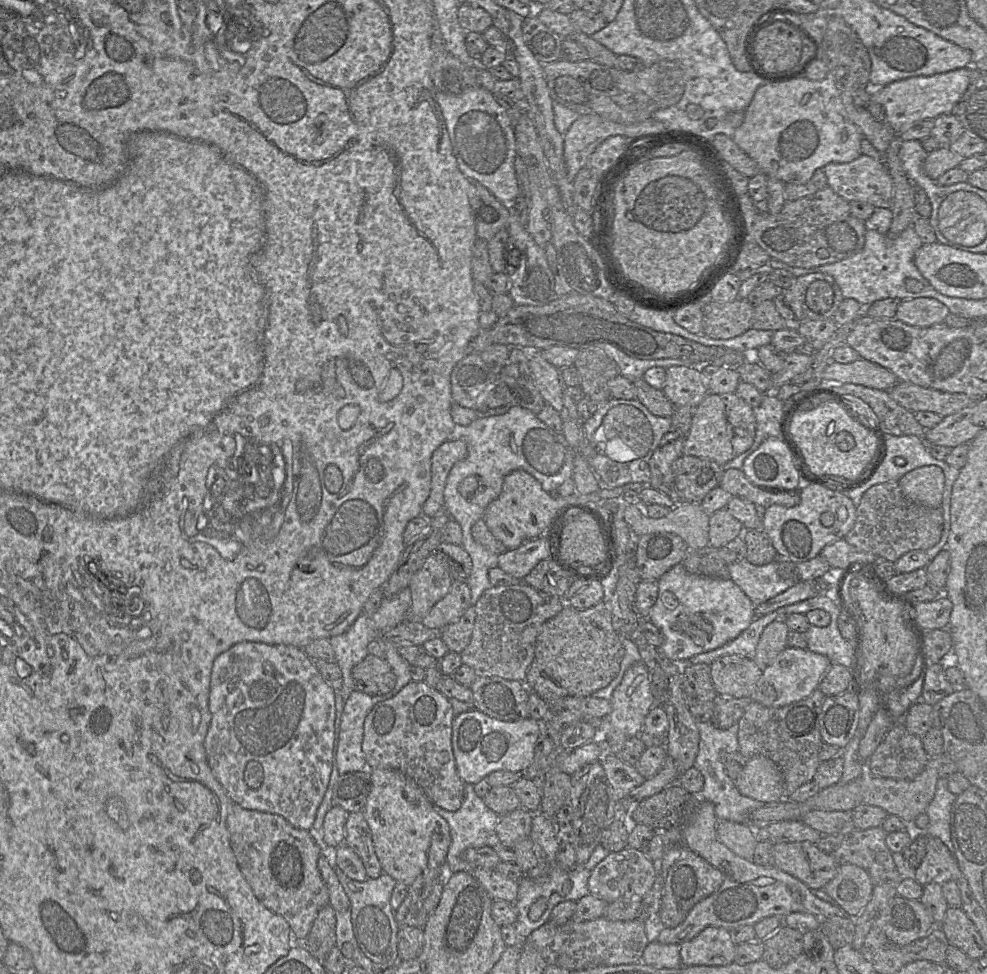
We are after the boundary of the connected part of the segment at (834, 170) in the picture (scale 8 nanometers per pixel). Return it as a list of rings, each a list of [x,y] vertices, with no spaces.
[[[861,154],[848,163],[829,163],[824,167],[827,184],[836,194],[847,200],[868,203],[875,208],[889,208],[892,205],[893,182],[883,160],[876,160]]]

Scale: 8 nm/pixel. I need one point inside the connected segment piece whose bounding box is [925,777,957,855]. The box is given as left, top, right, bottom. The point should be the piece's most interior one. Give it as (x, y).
(939, 810)

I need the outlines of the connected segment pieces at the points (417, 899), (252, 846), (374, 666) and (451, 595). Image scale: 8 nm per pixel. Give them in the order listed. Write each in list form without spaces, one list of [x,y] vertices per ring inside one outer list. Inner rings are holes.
[[[423,878],[417,879],[410,886],[408,886],[407,894],[395,912],[398,930],[401,926],[423,928],[426,924],[428,914],[422,904],[422,888]]]
[[[236,803],[229,806],[226,825],[238,866],[254,895],[266,908],[282,916],[296,937],[307,937],[319,910],[329,904],[328,889],[317,866],[321,849],[309,831],[294,827],[280,815],[245,809]]]
[[[368,654],[351,671],[355,690],[368,695],[389,693],[396,684],[396,675],[387,660]]]
[[[453,580],[449,592],[439,600],[421,620],[427,628],[441,630],[458,621],[470,603],[471,591],[467,583]]]

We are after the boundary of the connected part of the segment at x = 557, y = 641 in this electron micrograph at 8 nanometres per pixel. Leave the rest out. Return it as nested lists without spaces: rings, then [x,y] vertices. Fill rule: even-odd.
[[[611,587],[610,600],[602,600],[587,609],[576,609],[565,603],[557,615],[542,624],[536,638],[534,658],[524,684],[530,692],[538,694],[547,703],[550,712],[566,710],[561,709],[562,698],[591,696],[617,676],[625,649],[621,636],[612,626],[612,615],[615,616],[615,592]]]

